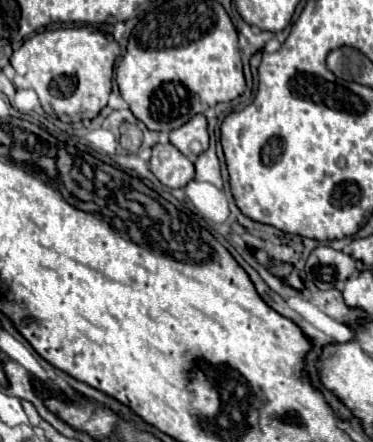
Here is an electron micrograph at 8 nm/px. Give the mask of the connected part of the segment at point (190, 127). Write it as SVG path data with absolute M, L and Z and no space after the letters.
M203 114L193 116L193 120L185 122L181 128L169 132L169 142L187 156L197 156L207 150L207 120Z

